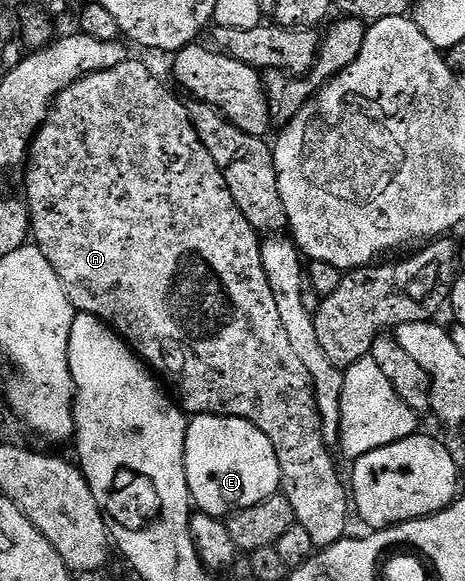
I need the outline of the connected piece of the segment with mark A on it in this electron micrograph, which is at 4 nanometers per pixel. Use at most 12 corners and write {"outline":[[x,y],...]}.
{"outline":[[124,60],[25,163],[33,242],[188,415],[261,428],[348,537],[241,216],[187,106]]}

